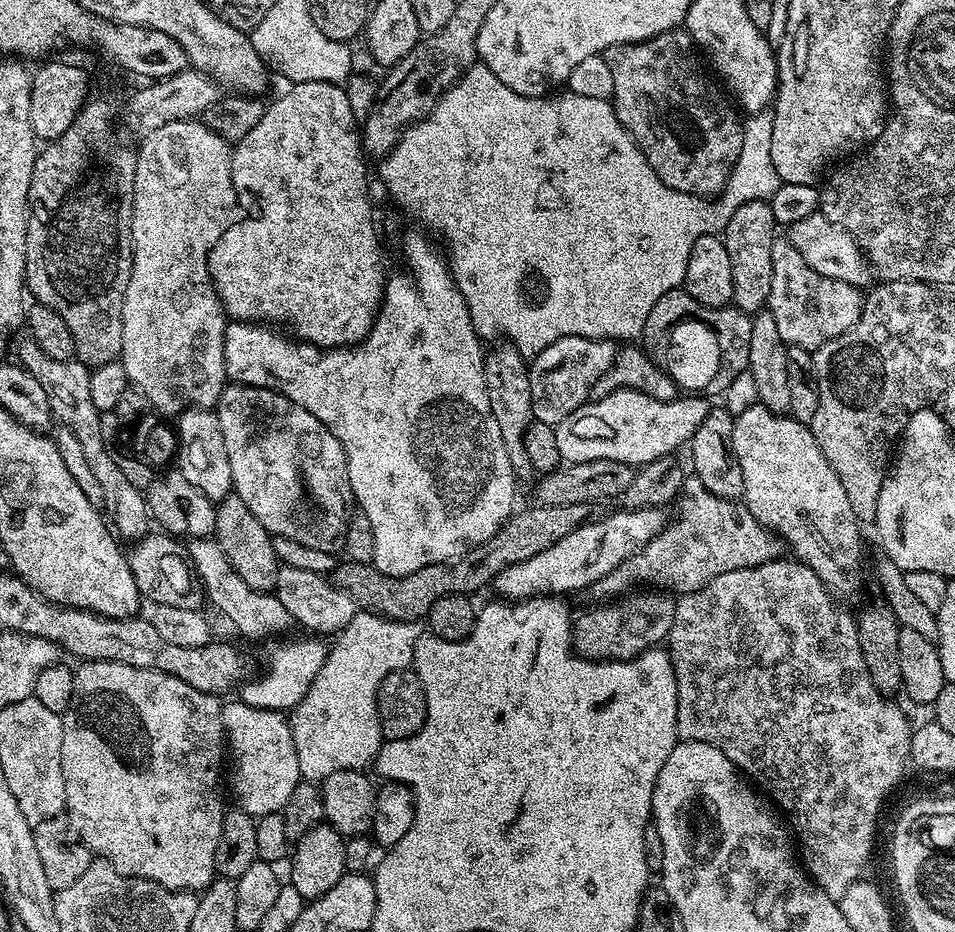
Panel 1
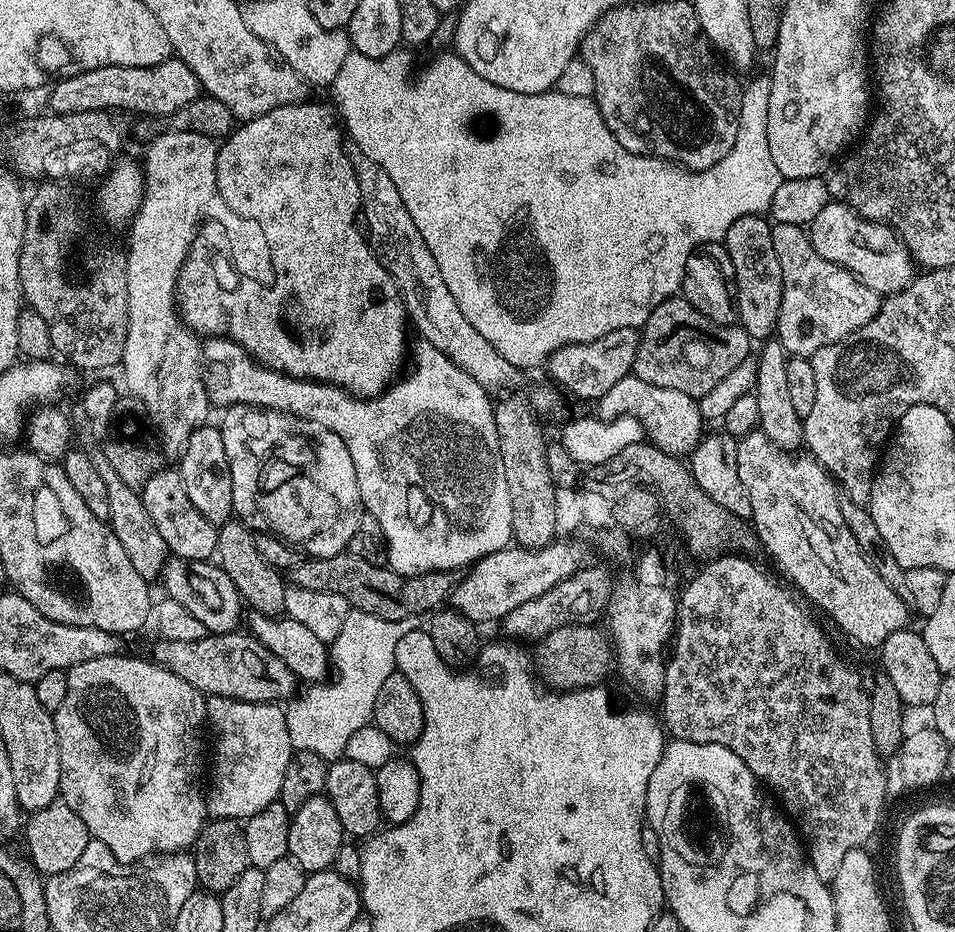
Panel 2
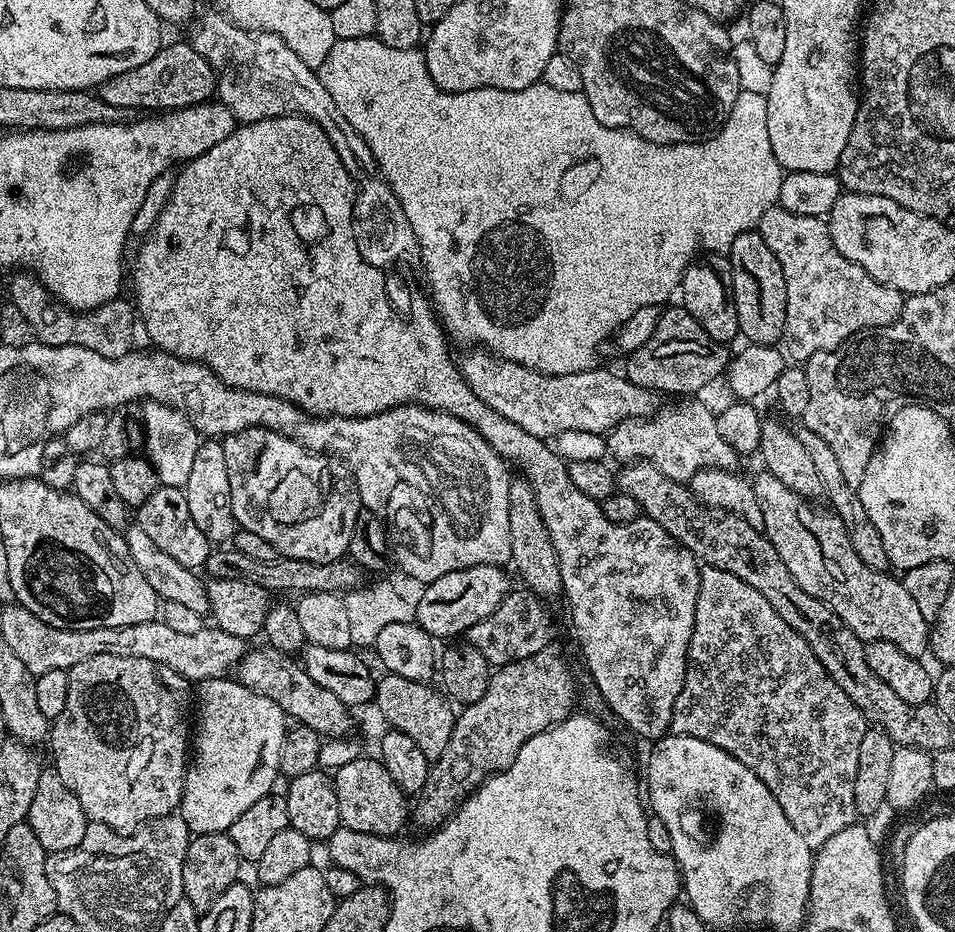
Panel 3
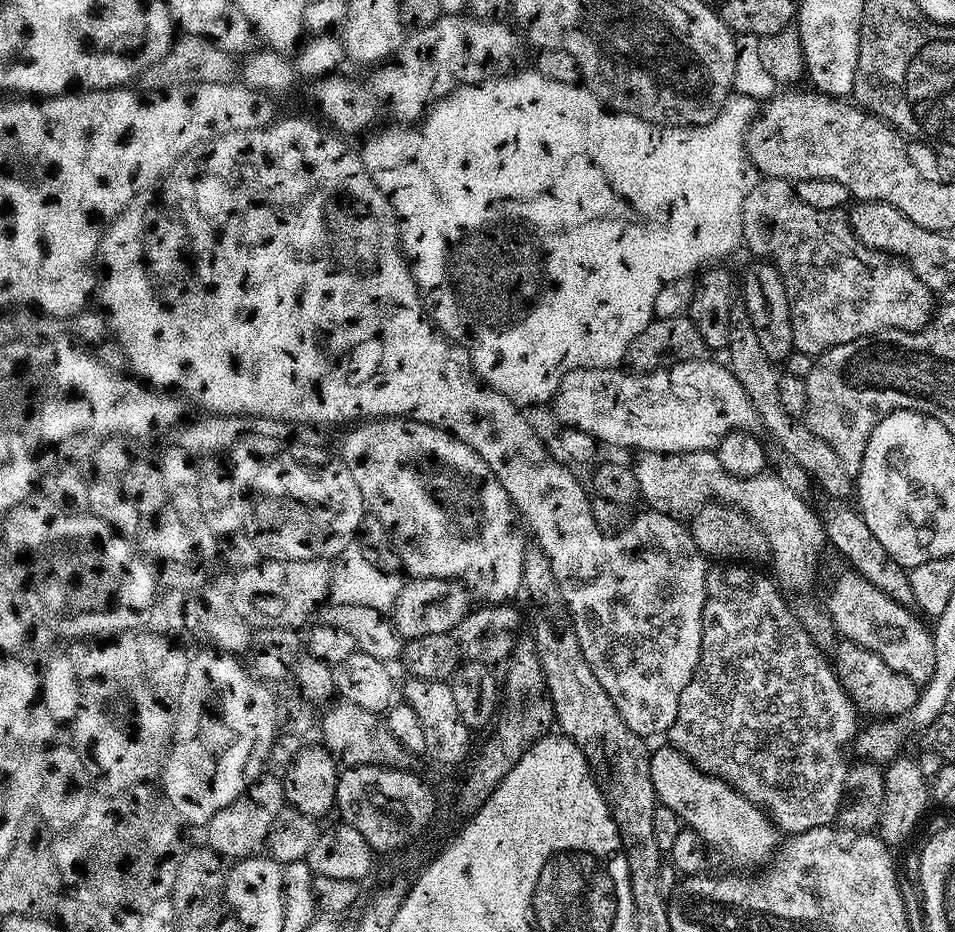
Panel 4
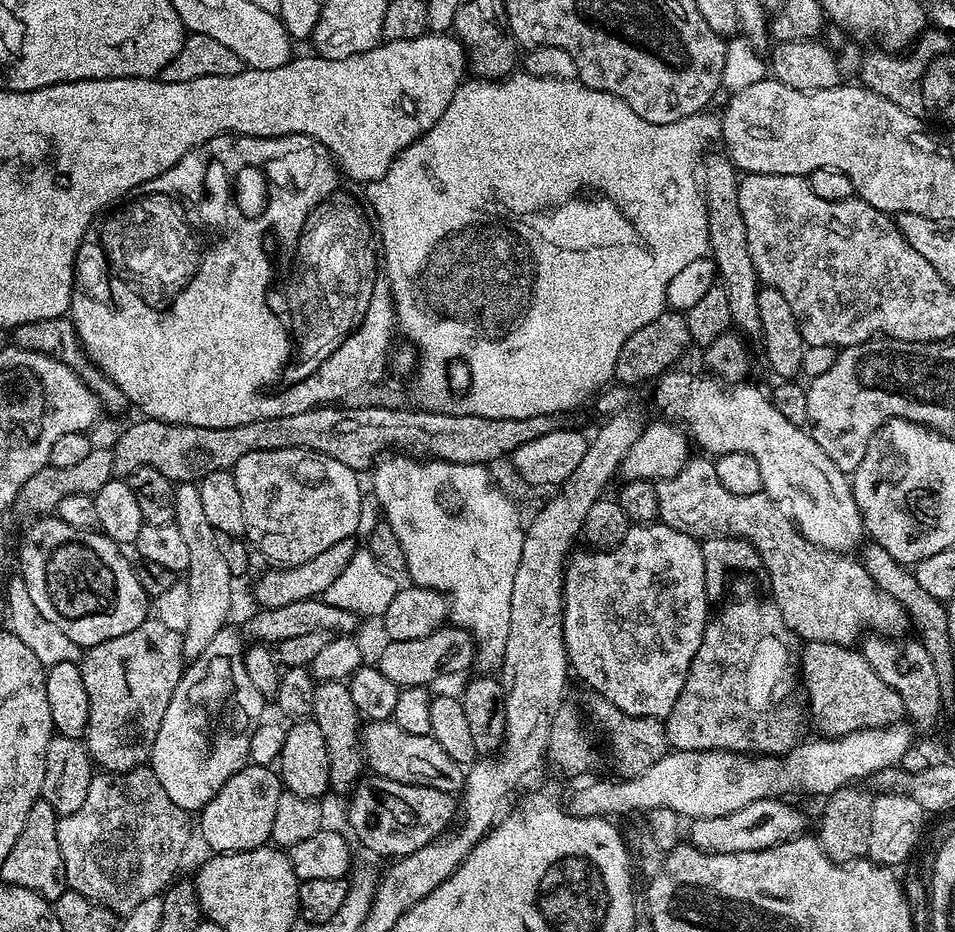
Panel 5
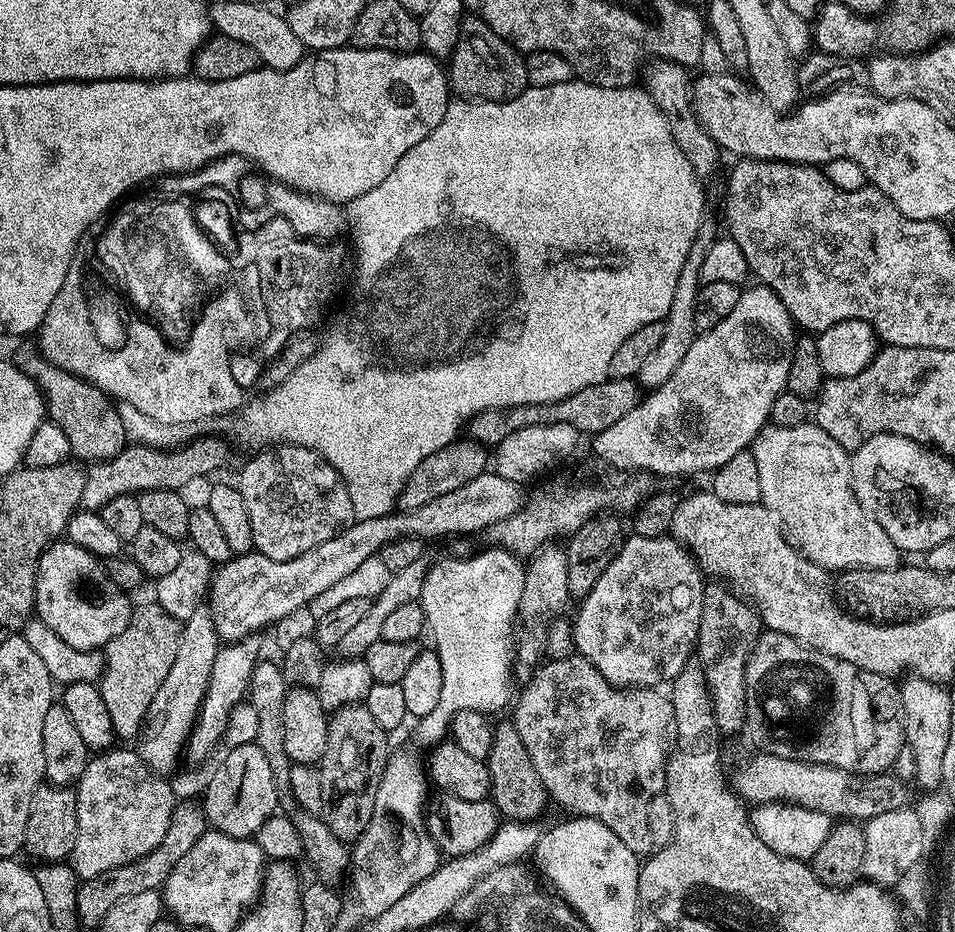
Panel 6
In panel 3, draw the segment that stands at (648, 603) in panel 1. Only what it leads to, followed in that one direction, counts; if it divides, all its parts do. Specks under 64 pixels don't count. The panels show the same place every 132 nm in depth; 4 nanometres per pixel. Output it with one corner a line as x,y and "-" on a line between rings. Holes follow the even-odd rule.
549,646
522,658
518,662
499,665
486,686
486,694
478,702
463,705
456,717
446,750
429,767
426,786
414,804
414,824
423,830
435,830
456,813
457,808
488,779
489,776
509,768
518,750
534,734
542,734
567,716
578,704
576,676
568,660

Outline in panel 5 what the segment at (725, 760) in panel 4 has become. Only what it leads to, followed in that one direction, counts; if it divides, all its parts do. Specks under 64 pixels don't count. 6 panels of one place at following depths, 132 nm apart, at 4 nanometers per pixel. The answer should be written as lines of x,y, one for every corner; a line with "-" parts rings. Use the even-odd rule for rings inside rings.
771,599
765,600
736,600
733,604
725,603
720,617
709,619
704,628
704,637
698,646
698,654
694,654
694,662
688,671
686,682
682,686
682,694
678,694
678,702
674,702
674,710
663,721
665,734
669,745
682,752
738,752
741,754
783,754
801,739
800,727
806,724
806,712
791,700
792,683
798,680
798,652
792,649
794,637
792,631
784,625
778,606

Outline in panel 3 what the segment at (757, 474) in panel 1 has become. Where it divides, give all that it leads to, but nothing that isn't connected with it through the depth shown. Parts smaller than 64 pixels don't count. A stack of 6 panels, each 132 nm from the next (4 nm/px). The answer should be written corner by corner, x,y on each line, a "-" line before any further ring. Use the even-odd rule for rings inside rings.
761,471
759,475
752,480
752,489
762,506
762,531
778,550
778,558
786,562
786,570
794,574
794,582
806,594
814,594
814,598
830,606
860,640
894,642
902,654
923,657
930,648
930,621
922,618
903,582
888,572
870,570
854,554
854,546
846,538
846,526
827,507
815,508
815,503
786,490
774,474

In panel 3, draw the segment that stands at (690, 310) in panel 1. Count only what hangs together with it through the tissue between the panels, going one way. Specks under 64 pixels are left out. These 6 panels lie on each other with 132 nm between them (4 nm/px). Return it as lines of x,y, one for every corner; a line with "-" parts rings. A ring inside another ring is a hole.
683,306
665,307
658,318
658,326
654,326
654,334
638,350
627,353
628,360
622,367
634,386
649,388
651,392
700,392
711,380
725,375
730,363
730,352
725,345
714,342
698,322

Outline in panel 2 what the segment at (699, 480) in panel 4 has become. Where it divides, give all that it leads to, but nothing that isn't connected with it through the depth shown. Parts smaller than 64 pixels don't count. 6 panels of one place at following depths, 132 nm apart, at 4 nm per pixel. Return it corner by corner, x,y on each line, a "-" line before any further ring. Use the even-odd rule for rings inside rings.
629,374
622,378
622,382
610,386
610,390
602,394
595,408
595,415
601,420
613,420
619,416
632,416
639,420
647,439
663,452
669,452
677,458
691,454
700,437
706,432
706,421
700,412
697,397
682,394
682,390
666,390
666,386
642,382
642,378
634,374

